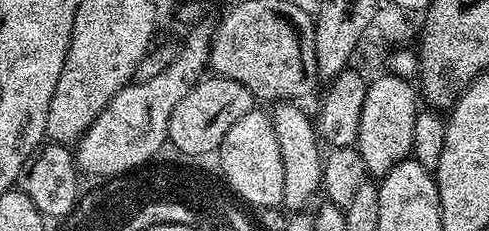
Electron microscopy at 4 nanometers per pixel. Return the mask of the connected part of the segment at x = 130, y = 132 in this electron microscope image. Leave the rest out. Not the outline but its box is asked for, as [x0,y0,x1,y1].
[74,33,211,179]

